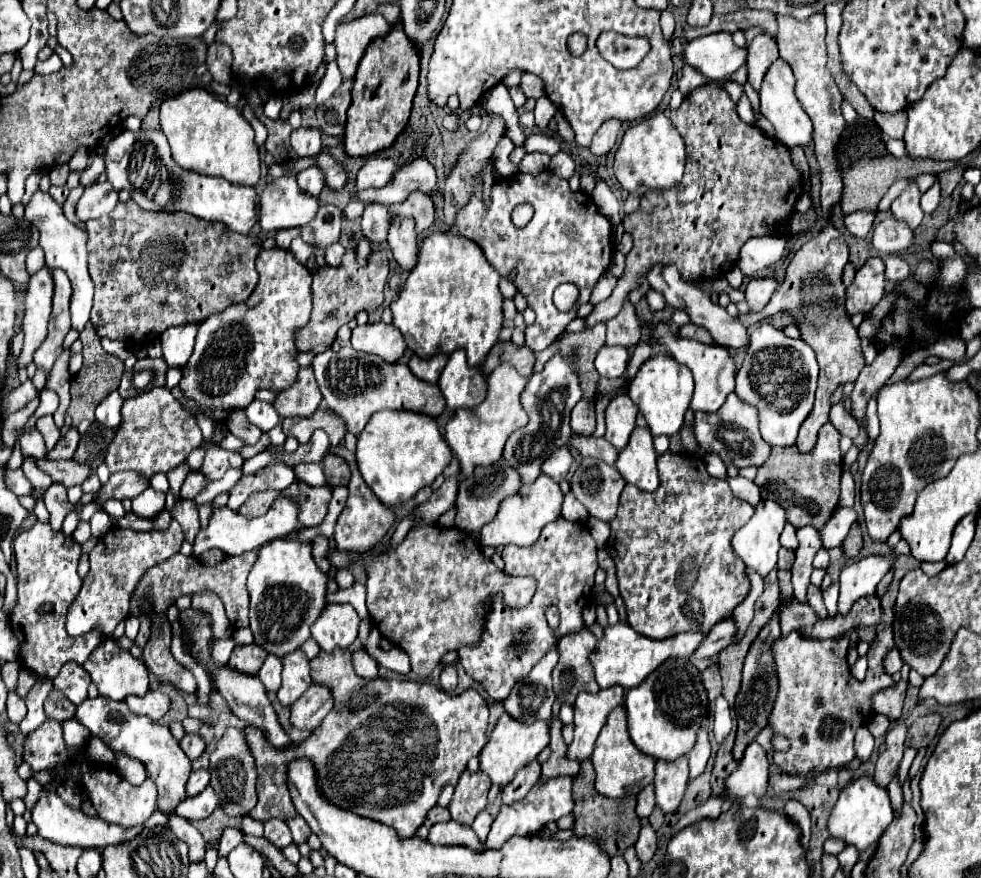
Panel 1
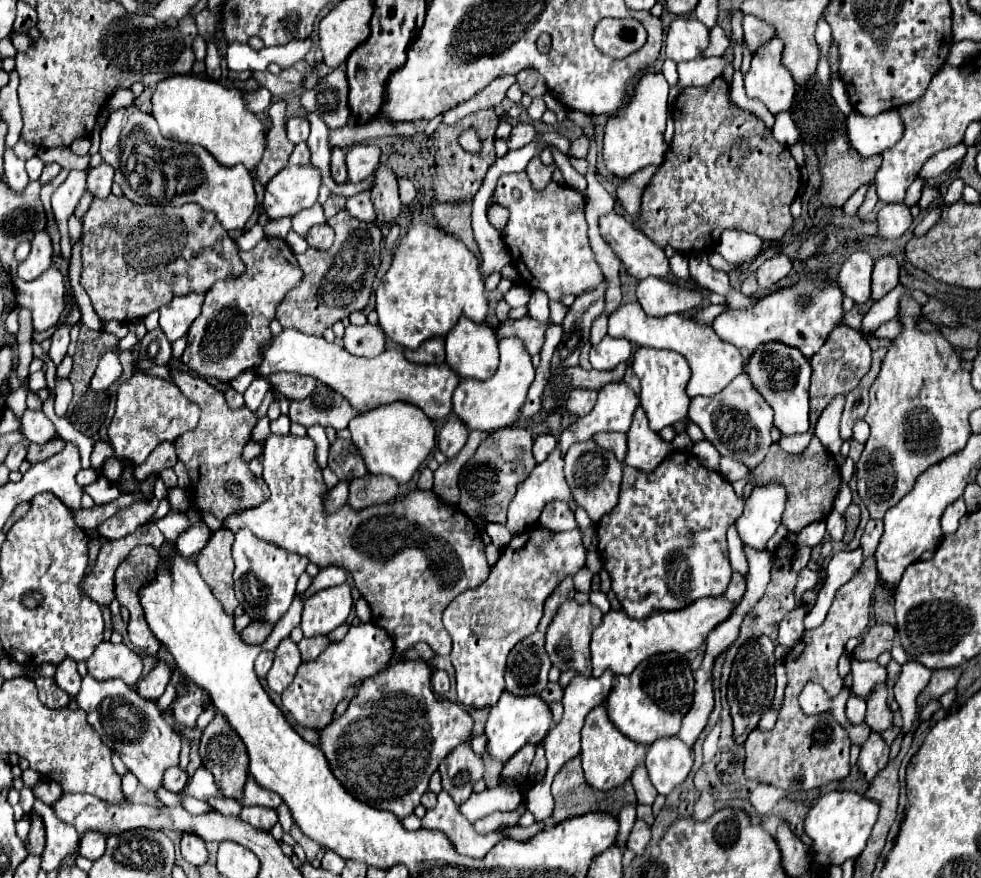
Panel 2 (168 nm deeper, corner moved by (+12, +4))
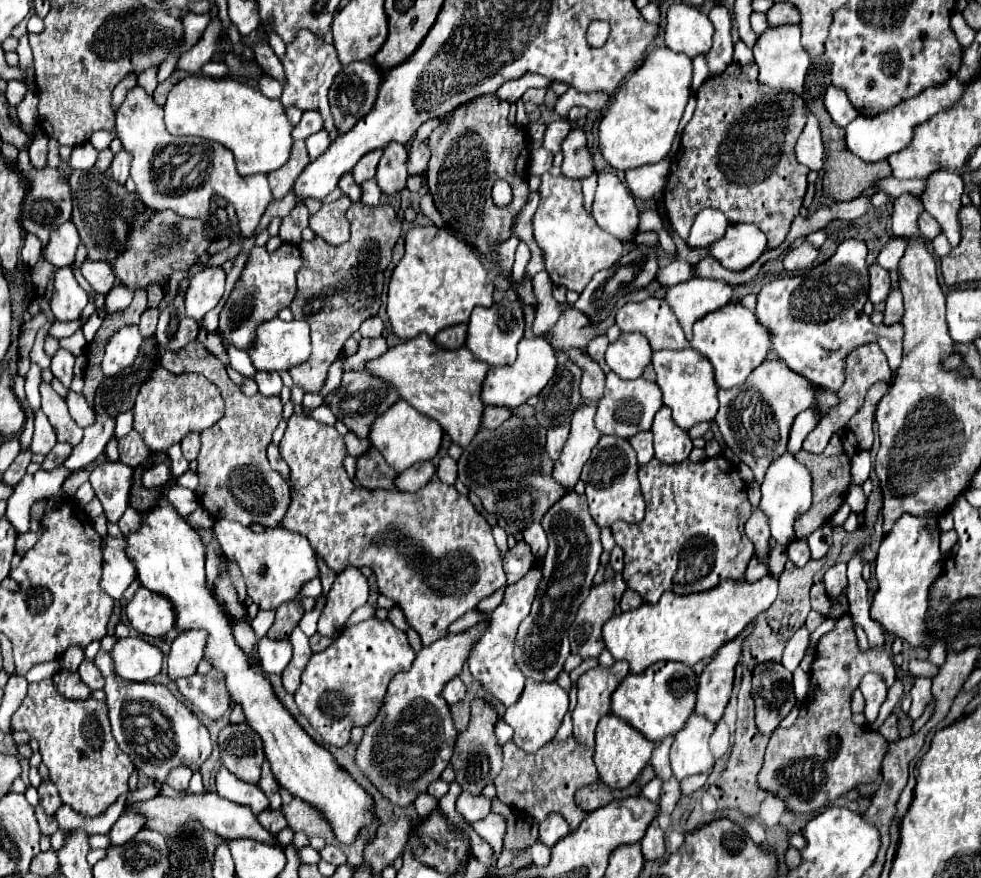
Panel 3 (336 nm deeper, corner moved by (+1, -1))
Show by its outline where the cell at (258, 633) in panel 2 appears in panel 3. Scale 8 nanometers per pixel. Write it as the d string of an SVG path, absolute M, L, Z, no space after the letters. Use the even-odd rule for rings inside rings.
M300 599L280 605L280 609L276 609L276 621L274 621L272 629L268 631L268 635L272 635L274 639L288 639L304 613L306 611L304 611Z

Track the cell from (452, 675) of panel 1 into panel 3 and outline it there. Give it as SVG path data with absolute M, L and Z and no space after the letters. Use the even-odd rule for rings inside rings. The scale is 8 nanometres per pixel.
M456 677L456 679L452 679L452 681L446 683L446 687L442 691L442 697L446 699L448 705L454 705L454 703L458 703L458 701L464 699L464 693L466 693L466 687L460 681L460 677Z

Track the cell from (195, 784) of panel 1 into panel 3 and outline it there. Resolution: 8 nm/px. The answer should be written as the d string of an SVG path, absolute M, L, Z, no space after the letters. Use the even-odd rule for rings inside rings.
M182 765L182 767L176 767L176 769L172 769L172 771L168 773L166 783L168 783L172 789L176 789L176 791L184 791L184 789L188 787L190 777L192 777L192 769L188 769L186 765Z

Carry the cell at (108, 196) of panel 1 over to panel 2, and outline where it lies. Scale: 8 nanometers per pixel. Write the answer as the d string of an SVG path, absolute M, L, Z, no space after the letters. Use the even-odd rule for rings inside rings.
M101 164L93 170L89 170L87 190L93 194L93 198L109 196L111 184L113 184L113 168L109 168L109 164Z

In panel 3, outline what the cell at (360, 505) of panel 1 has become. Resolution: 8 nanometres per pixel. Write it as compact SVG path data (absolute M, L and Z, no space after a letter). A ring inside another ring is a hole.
M418 461L418 463L410 465L404 473L398 475L396 489L414 493L414 491L422 489L432 479L434 473L436 473L436 463L434 461Z

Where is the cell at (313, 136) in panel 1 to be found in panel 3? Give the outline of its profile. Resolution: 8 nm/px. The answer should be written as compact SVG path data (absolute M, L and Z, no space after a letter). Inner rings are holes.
M304 111L300 123L292 131L292 137L294 139L306 139L308 135L320 131L322 127L324 127L324 119L322 119L322 115L318 111Z

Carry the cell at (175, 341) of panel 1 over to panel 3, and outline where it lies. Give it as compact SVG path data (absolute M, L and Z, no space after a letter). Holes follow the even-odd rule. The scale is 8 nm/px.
M208 267L196 273L186 293L186 313L190 317L196 317L196 321L202 321L204 315L222 299L224 281L226 271L222 267Z

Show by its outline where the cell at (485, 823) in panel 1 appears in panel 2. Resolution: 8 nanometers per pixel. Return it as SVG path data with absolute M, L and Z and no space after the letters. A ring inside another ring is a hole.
M497 786L497 788L493 788L493 790L485 790L485 792L481 792L481 794L475 794L475 792L473 792L473 794L469 796L469 800L459 806L459 810L461 810L461 814L473 824L473 822L477 822L479 818L489 816L489 814L493 814L493 812L497 812L497 810L509 812L509 810L517 808L519 802L523 802L523 798L521 798L519 790L517 790L515 786L509 786L509 788Z

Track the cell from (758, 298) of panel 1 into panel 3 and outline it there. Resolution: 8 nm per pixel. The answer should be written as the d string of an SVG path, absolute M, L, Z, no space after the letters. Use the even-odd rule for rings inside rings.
M802 241L798 247L790 249L784 257L784 269L788 273L798 273L798 271L804 271L806 267L812 265L812 261L818 257L818 249L808 243L808 241Z

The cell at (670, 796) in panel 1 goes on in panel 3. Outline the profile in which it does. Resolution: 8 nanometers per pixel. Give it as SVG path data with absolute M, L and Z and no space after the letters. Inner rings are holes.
M694 713L684 723L682 731L676 733L676 741L670 751L672 771L676 779L684 779L690 775L706 773L714 765L714 757L708 745L710 735L714 733L716 723L708 721L708 717Z

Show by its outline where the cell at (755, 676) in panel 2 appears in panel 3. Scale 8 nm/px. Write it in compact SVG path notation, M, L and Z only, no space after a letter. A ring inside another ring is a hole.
M780 663L758 665L754 669L752 697L756 701L756 725L760 725L762 733L772 733L796 705L790 679L792 673Z

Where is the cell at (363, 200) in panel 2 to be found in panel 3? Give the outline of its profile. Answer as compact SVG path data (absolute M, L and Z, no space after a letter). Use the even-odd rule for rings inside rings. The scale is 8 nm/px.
M370 179L370 181L362 183L362 201L366 205L378 205L380 197L382 197L382 191L380 191L376 179Z

